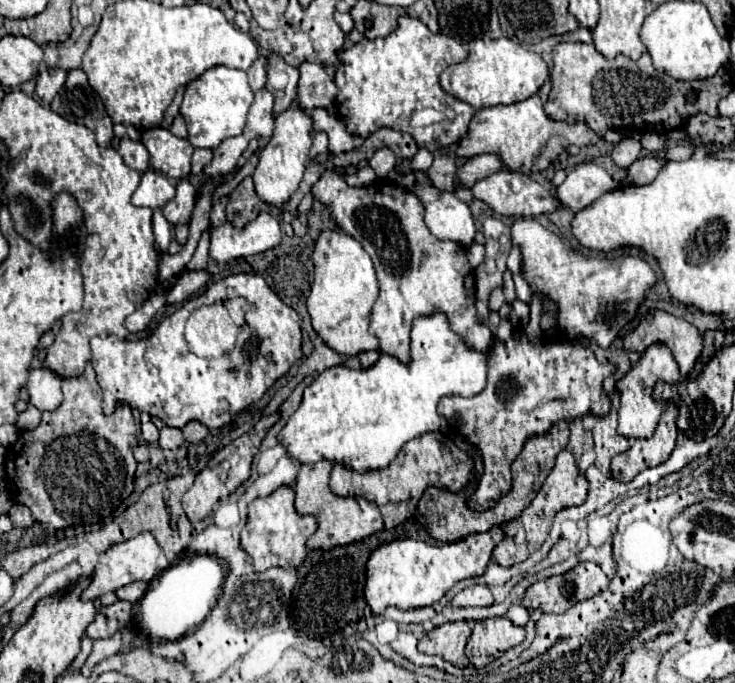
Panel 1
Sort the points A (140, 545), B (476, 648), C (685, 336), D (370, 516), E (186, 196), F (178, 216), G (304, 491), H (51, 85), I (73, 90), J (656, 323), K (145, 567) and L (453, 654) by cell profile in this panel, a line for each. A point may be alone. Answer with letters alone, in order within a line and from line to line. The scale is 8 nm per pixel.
A K
B
C J
D G
E F
H
I
L

